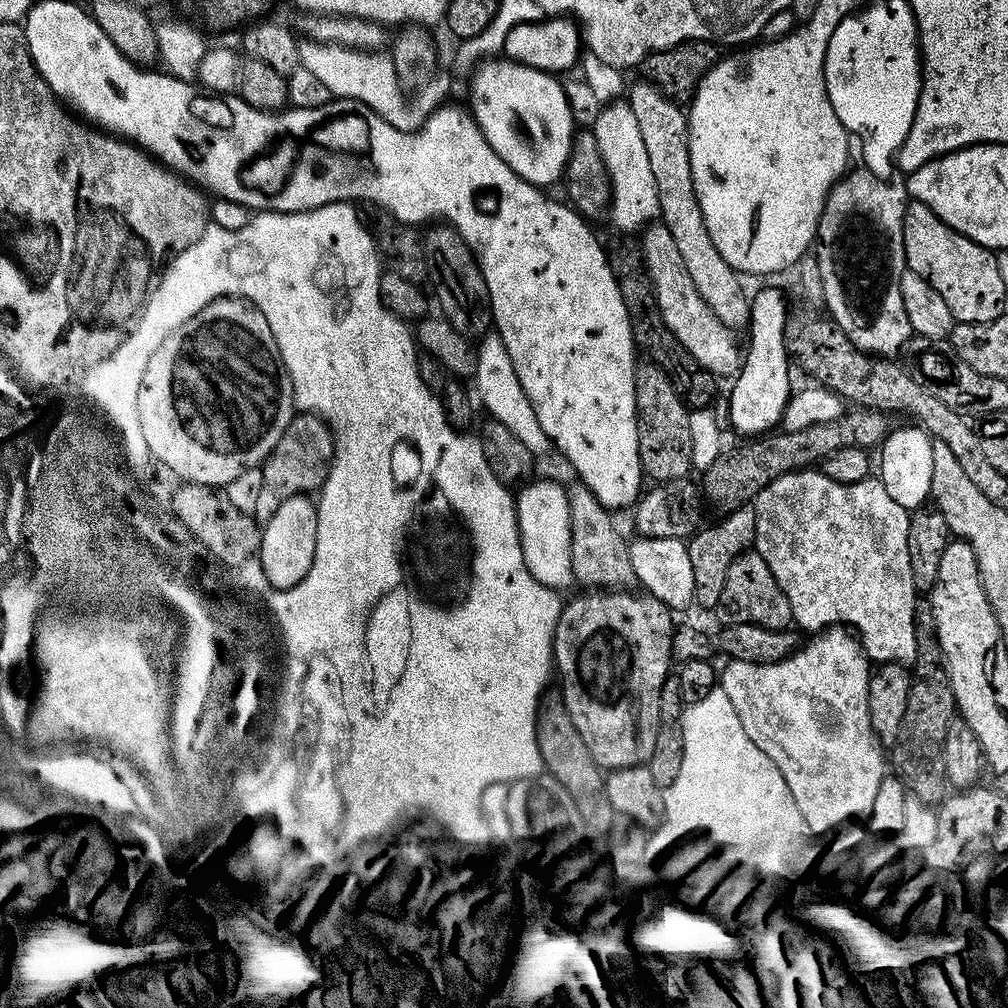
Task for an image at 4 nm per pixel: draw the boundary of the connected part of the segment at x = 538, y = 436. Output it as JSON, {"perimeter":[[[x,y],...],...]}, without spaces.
{"perimeter":[[[489,330],[484,333],[483,336],[479,337],[478,343],[475,345],[476,350],[476,374],[474,377],[474,383],[476,383],[476,392],[475,395],[478,397],[480,395],[480,400],[484,403],[484,408],[488,411],[487,415],[491,417],[493,420],[497,420],[498,422],[502,422],[502,426],[506,426],[507,429],[513,432],[514,435],[522,441],[522,446],[526,446],[526,450],[530,450],[534,454],[540,454],[540,452],[549,451],[550,441],[546,438],[546,434],[542,430],[542,426],[538,426],[538,417],[534,415],[534,406],[530,406],[530,398],[526,398],[526,390],[522,390],[522,382],[518,382],[518,374],[514,374],[514,362],[510,358],[510,350],[506,350],[506,346],[502,342],[502,338],[500,337],[500,333],[495,330]]]}

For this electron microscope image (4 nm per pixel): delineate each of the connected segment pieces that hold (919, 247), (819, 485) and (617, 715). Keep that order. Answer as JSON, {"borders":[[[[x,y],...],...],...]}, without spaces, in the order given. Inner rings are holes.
{"borders":[[[[909,199],[906,206],[906,222],[904,223],[904,245],[906,246],[907,271],[918,274],[942,294],[946,306],[950,306],[953,321],[961,324],[974,322],[990,322],[996,320],[1005,311],[1004,292],[1006,285],[1002,282],[1000,262],[997,253],[991,248],[983,248],[978,242],[966,238],[962,233],[955,232],[946,222],[939,220],[922,202]]],[[[801,470],[779,475],[774,482],[766,485],[754,501],[756,509],[755,538],[753,549],[762,558],[766,558],[766,566],[770,566],[770,574],[774,574],[774,582],[786,594],[790,602],[793,621],[804,628],[823,630],[829,626],[847,626],[854,630],[864,654],[872,662],[912,662],[916,659],[916,639],[914,638],[914,618],[916,617],[916,601],[918,593],[911,576],[910,553],[907,549],[907,530],[910,512],[894,502],[886,492],[886,486],[876,478],[869,478],[862,482],[843,484],[834,482],[834,478],[825,476],[820,470]]],[[[600,590],[595,594],[584,594],[588,596],[576,596],[572,601],[565,603],[560,609],[560,617],[556,623],[556,632],[552,635],[552,654],[554,657],[554,668],[560,672],[559,691],[574,726],[578,726],[578,734],[582,734],[582,742],[586,742],[586,750],[590,750],[590,758],[601,770],[611,770],[613,768],[625,768],[635,764],[647,765],[650,754],[654,754],[654,742],[658,738],[660,729],[660,695],[662,686],[670,679],[668,663],[673,663],[672,655],[672,634],[674,623],[672,624],[673,609],[667,608],[658,598],[647,594],[631,596],[633,593],[628,590]]]]}

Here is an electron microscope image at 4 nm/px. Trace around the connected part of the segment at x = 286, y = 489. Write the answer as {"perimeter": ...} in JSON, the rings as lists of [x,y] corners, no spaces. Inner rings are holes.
{"perimeter":[[[311,412],[293,415],[282,438],[278,438],[274,450],[264,459],[262,487],[251,515],[257,521],[267,522],[274,518],[274,510],[278,510],[286,498],[319,493],[332,468],[333,447],[332,431],[321,416],[313,416]]]}

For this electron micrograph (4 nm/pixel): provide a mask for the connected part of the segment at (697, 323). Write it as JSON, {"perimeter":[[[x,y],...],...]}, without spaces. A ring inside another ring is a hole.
{"perimeter":[[[652,222],[643,229],[642,251],[644,270],[656,295],[656,305],[666,322],[668,329],[686,346],[686,350],[707,372],[717,378],[735,377],[742,365],[742,348],[736,345],[737,333],[727,328],[706,306],[682,262],[682,253],[678,251],[670,230],[662,222]]]}

